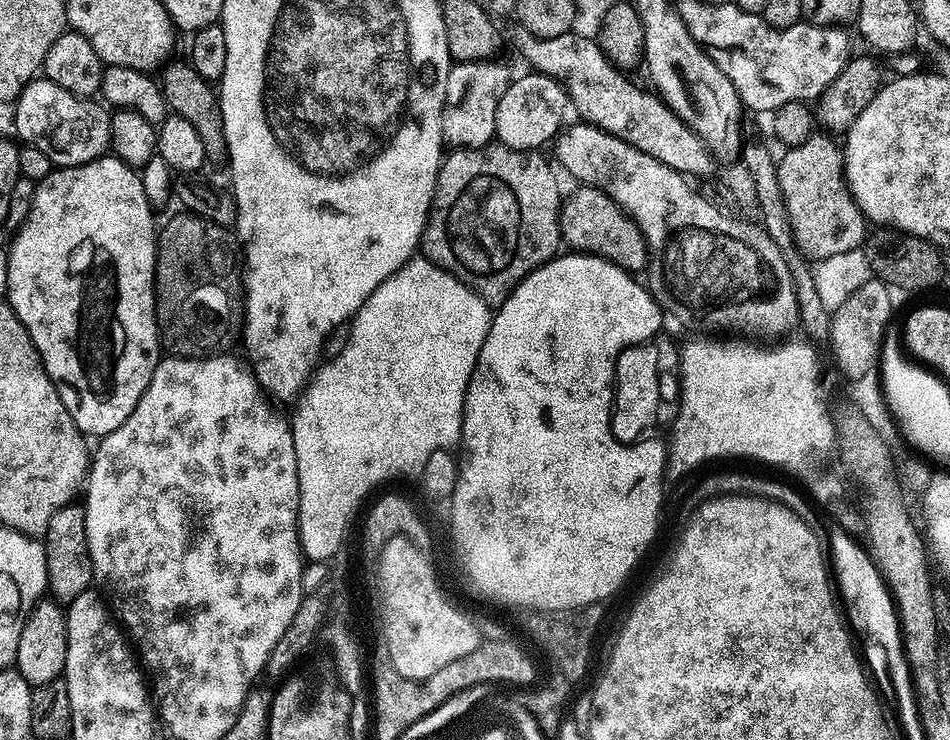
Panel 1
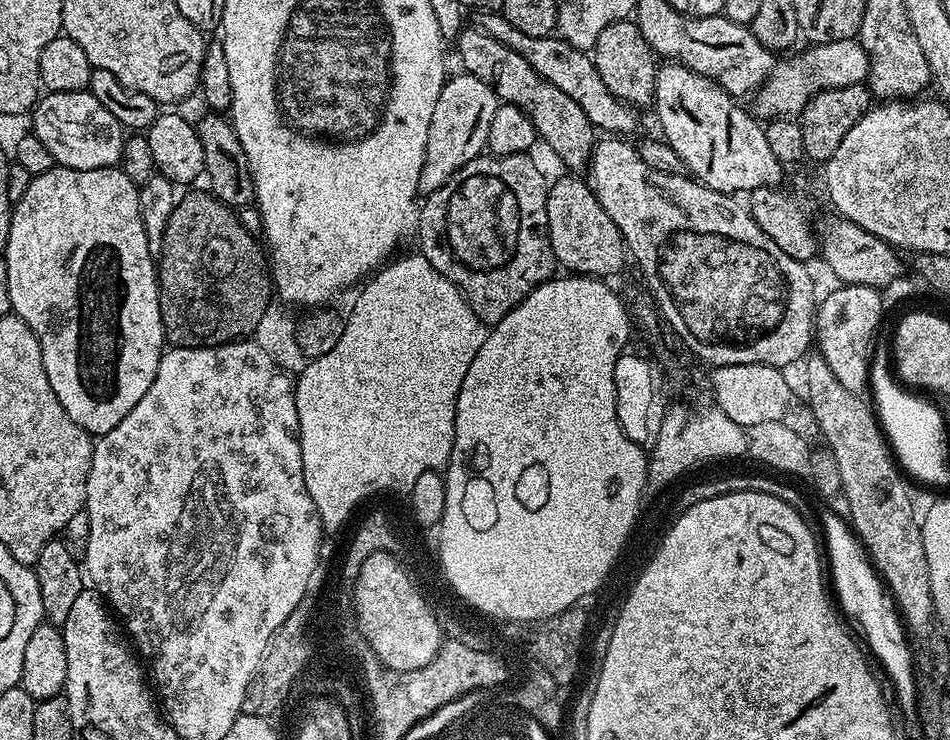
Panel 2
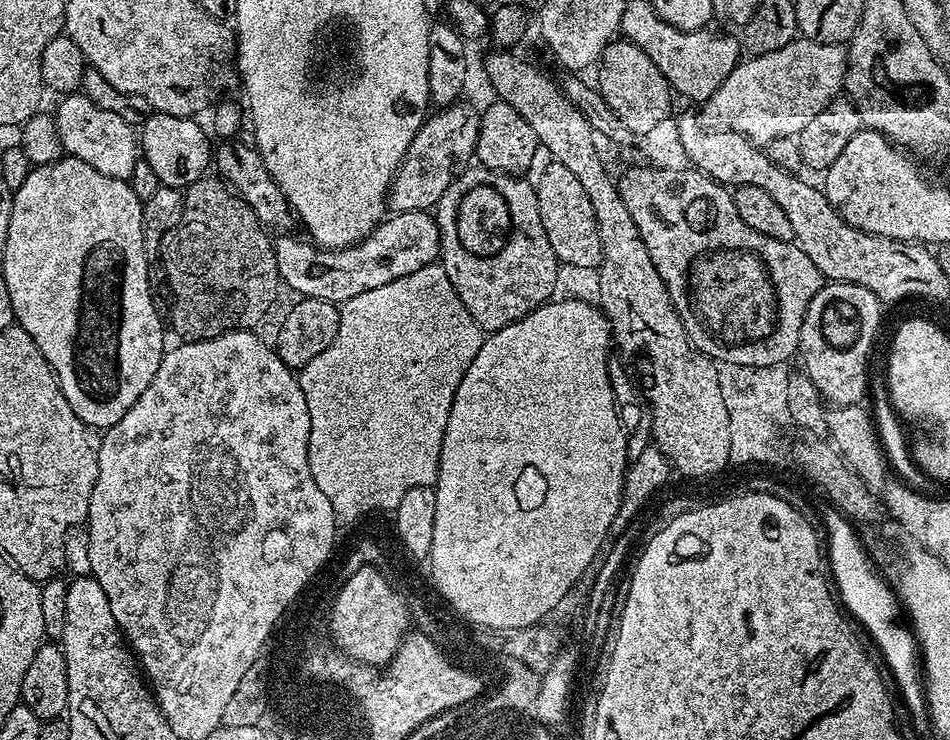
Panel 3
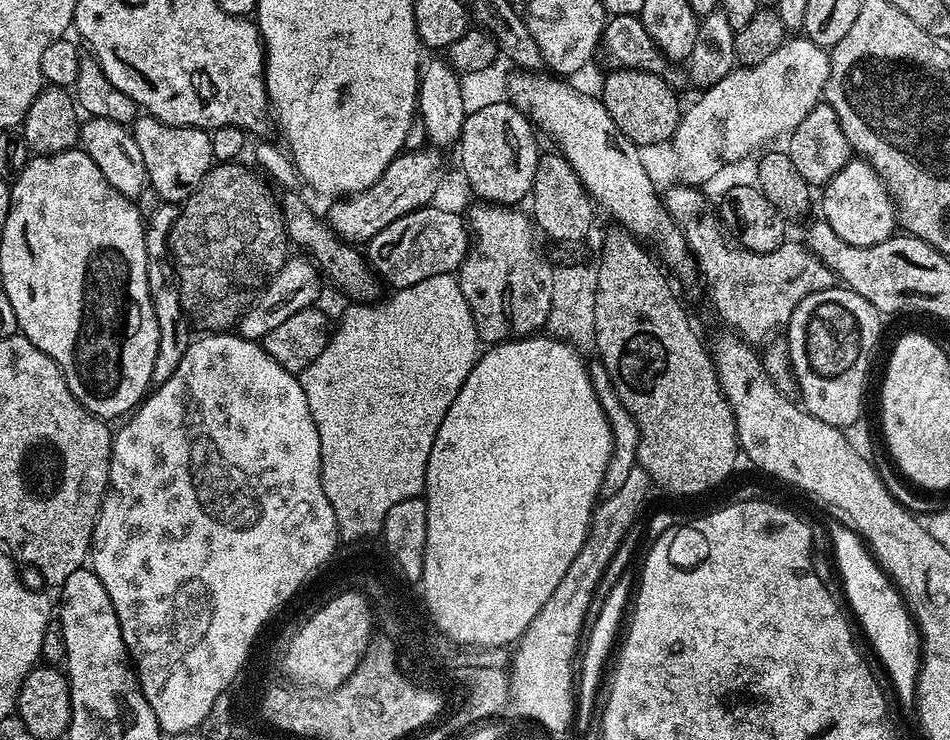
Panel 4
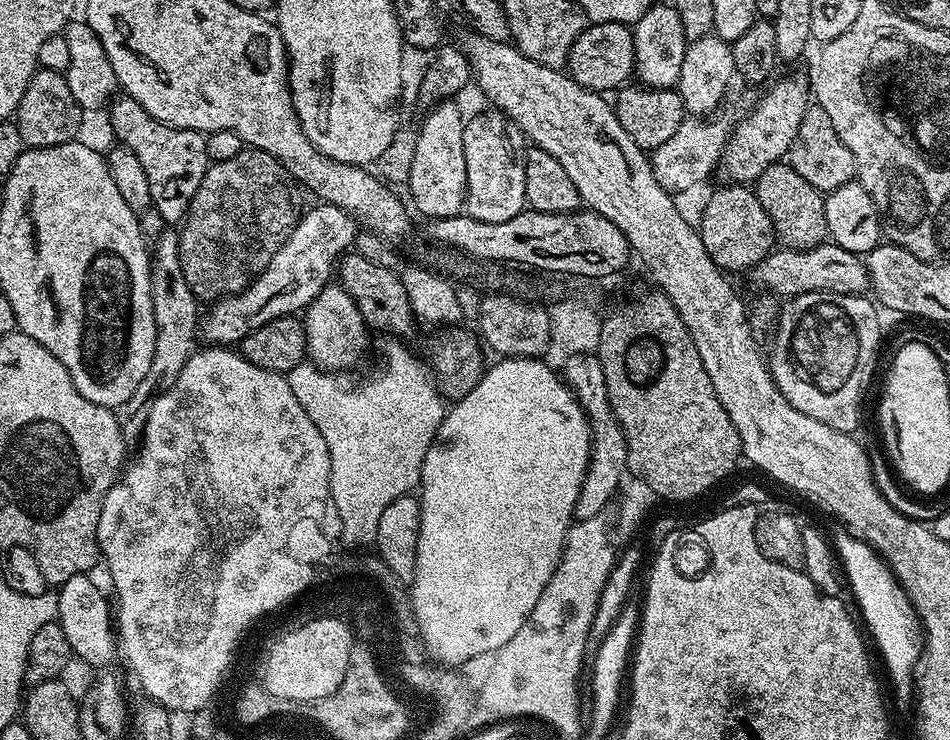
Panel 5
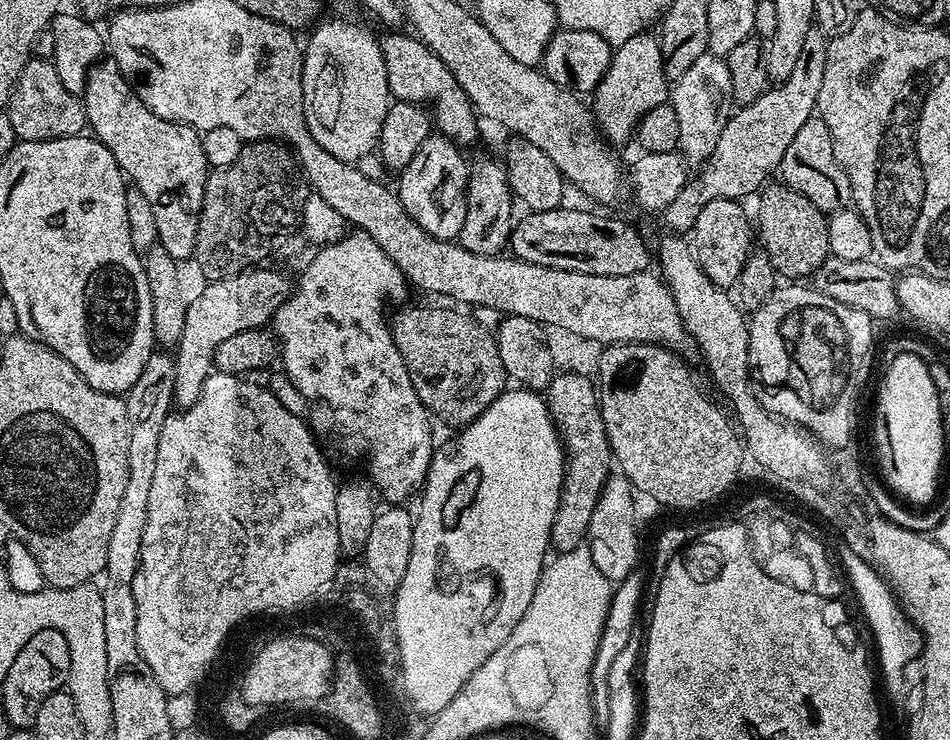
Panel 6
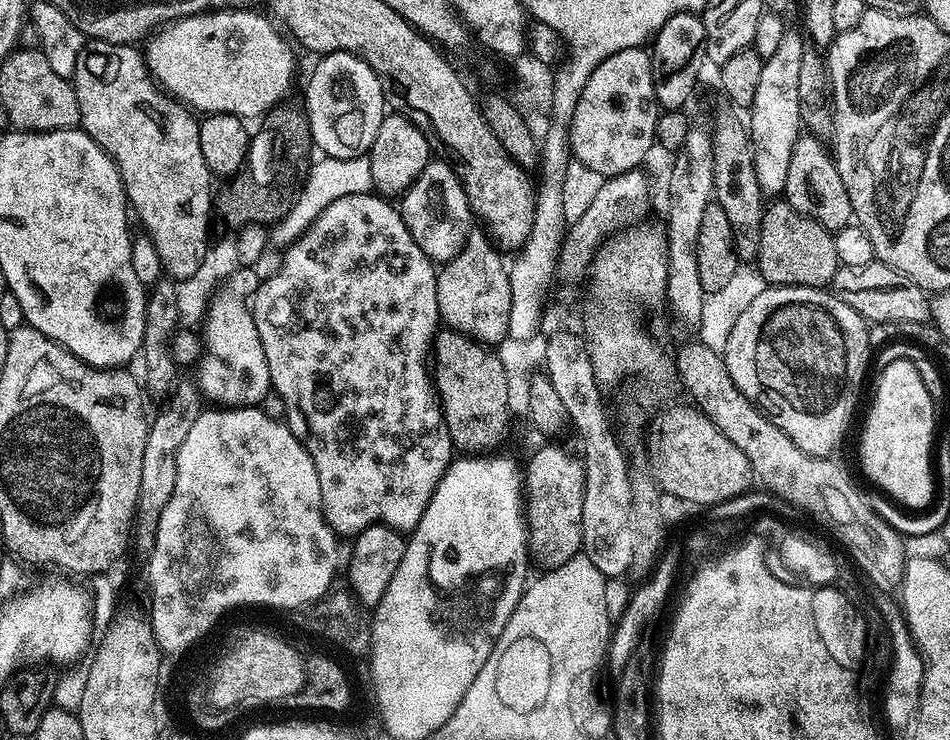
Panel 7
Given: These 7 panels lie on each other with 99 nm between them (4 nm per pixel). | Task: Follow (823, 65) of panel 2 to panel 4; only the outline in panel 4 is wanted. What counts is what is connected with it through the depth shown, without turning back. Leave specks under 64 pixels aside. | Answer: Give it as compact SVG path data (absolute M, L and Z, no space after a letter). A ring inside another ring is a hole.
M792 38L785 39L784 44L778 46L778 50L774 50L774 54L770 54L770 58L766 58L766 62L734 67L721 81L714 82L709 88L703 89L703 91L699 93L700 97L698 97L689 108L687 105L687 107L683 109L680 121L678 122L678 130L671 139L674 153L677 154L676 174L683 183L689 186L704 186L707 180L714 179L727 164L732 164L735 160L740 160L743 156L750 155L755 148L761 147L760 149L763 149L765 147L763 144L766 143L767 140L776 140L779 136L781 136L781 138L787 137L796 129L798 122L802 122L802 118L806 118L806 114L810 114L810 110L814 110L814 106L821 103L824 87L828 84L828 75L830 74L829 53L825 51L825 49L819 48L818 45L810 39L799 39L800 40L792 40Z

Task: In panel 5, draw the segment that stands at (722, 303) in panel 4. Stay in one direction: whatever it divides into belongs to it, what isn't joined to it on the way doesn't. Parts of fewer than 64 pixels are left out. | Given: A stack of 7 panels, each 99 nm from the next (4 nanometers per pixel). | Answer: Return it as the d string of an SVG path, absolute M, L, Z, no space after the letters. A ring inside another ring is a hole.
M825 242L807 248L801 252L797 248L781 247L774 250L754 269L756 280L769 292L775 292L781 298L801 296L807 292L829 292L830 294L846 294L859 296L869 291L868 268L859 255L850 250L842 250L842 246Z

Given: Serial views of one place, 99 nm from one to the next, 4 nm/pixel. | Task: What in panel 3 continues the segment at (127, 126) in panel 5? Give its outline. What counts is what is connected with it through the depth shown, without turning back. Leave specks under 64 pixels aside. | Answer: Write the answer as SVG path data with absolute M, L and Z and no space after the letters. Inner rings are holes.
M153 111L138 128L138 148L143 160L158 174L161 185L166 188L187 190L191 184L205 179L204 172L214 160L213 145L208 145L210 136L196 125L195 119Z

